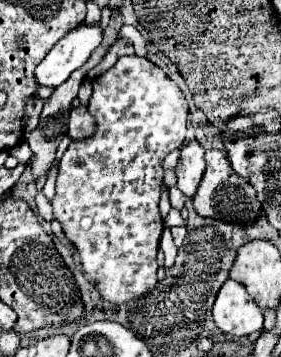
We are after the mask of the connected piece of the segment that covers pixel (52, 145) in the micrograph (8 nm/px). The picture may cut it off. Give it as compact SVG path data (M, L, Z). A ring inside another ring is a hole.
M67 114L43 118L39 126L27 134L25 142L29 144L33 152L29 166L31 166L35 180L39 180L49 170L49 166L55 162L57 146L67 134L67 122L69 122Z

